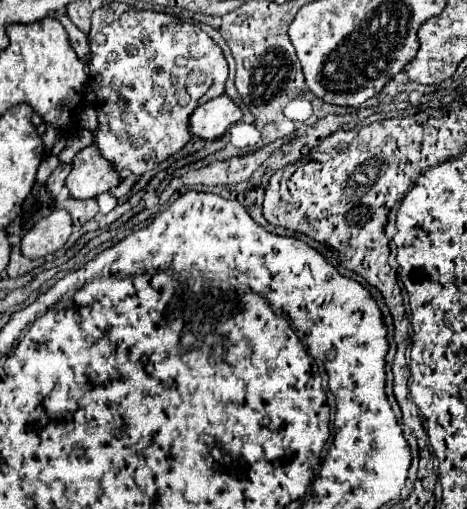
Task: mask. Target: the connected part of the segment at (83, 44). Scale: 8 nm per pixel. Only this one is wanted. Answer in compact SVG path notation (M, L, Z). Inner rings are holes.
M56 16L60 22L62 22L62 26L66 28L66 32L68 32L68 36L70 36L70 42L72 42L72 48L76 50L76 54L80 56L80 60L84 62L84 64L88 64L90 62L90 46L88 46L88 36L84 34L84 32L80 32L66 16Z

